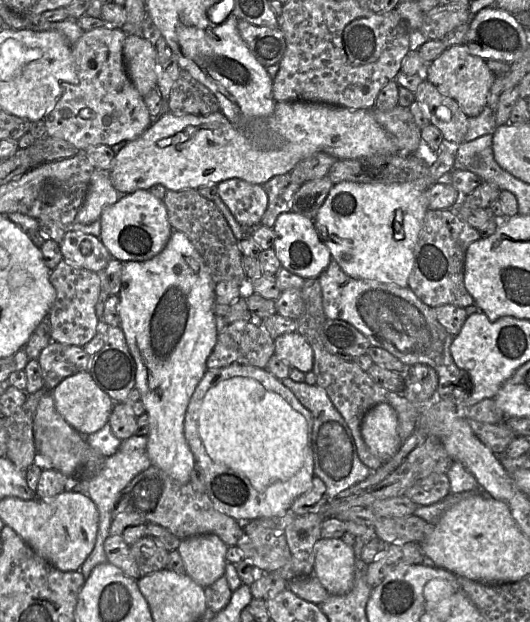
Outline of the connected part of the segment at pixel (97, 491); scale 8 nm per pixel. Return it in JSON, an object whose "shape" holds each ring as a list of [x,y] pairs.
{"shape":[[[132,435],[130,438],[121,442],[118,451],[114,455],[104,459],[98,475],[92,479],[75,481],[75,484],[87,484],[87,495],[95,503],[99,513],[99,526],[94,549],[79,570],[86,578],[97,565],[108,562],[104,551],[104,542],[109,537],[113,510],[119,500],[122,490],[136,475],[145,471],[152,465],[147,454],[147,443],[147,436]]]}

